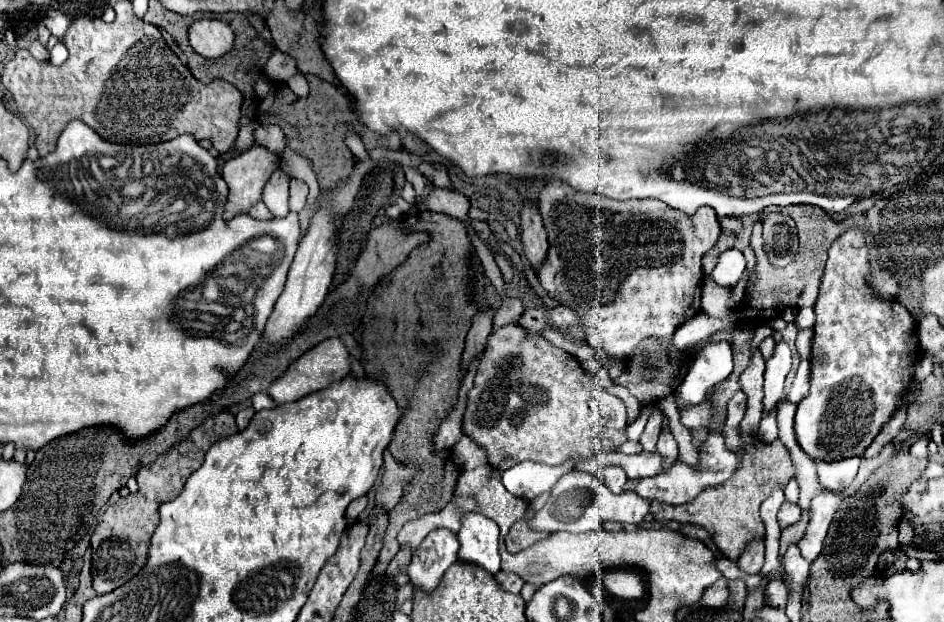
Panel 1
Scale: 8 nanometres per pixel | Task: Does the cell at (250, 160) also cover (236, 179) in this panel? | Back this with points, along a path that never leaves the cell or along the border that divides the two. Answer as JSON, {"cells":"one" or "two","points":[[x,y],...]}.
{"cells":"one","points":[[238,169]]}

